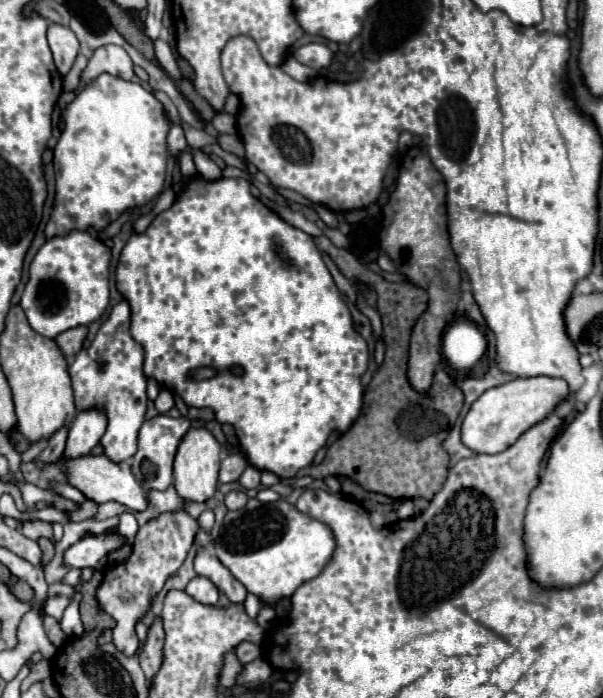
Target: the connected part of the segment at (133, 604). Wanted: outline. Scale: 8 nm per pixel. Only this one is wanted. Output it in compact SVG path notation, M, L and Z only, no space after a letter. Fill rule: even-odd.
M186 510L164 512L158 518L146 522L138 530L134 550L126 562L112 564L110 568L106 568L104 580L98 588L96 598L100 602L100 608L116 620L114 644L126 656L136 654L138 644L140 644L134 632L134 624L146 614L152 598L162 590L166 578L172 576L182 566L194 542L196 532L198 532L198 520L192 518Z

